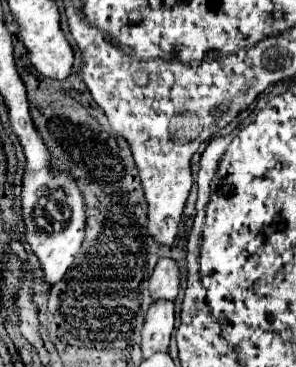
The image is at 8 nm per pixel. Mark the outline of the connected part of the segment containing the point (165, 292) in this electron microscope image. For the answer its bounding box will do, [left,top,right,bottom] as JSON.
[150,257,180,299]

